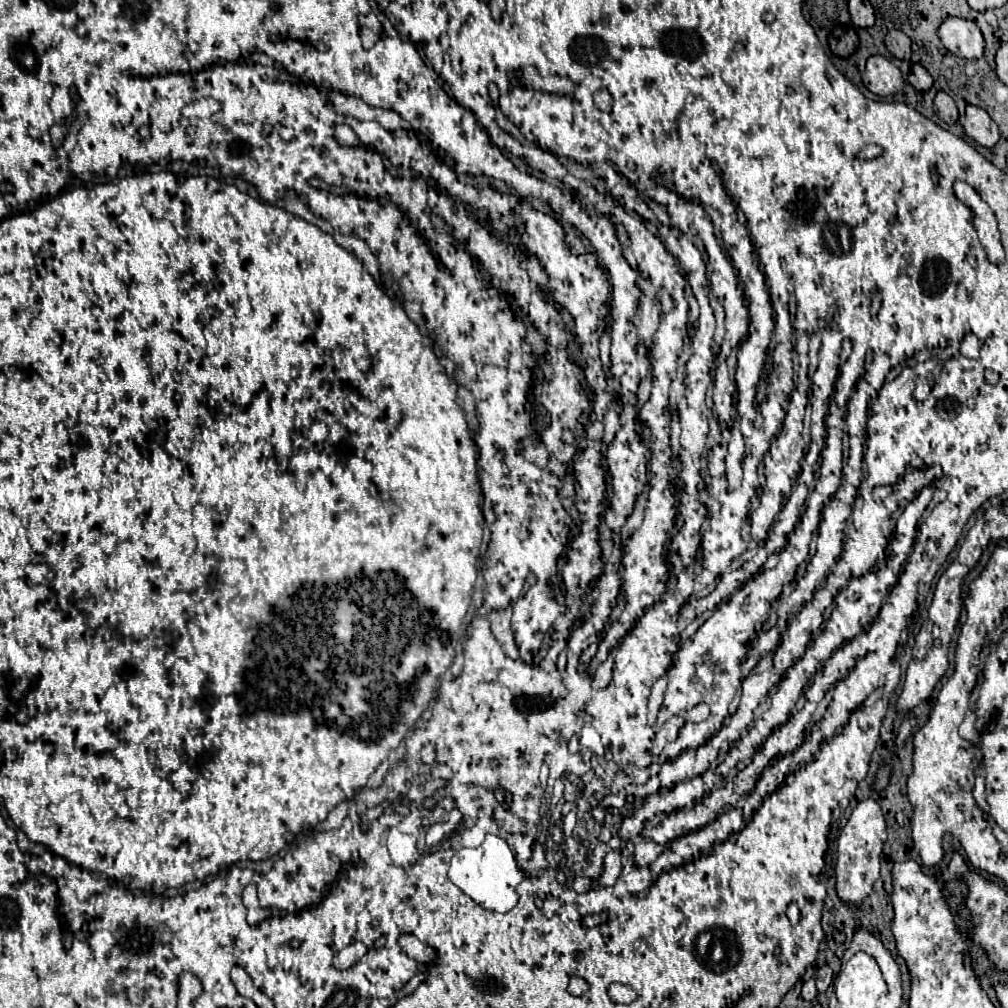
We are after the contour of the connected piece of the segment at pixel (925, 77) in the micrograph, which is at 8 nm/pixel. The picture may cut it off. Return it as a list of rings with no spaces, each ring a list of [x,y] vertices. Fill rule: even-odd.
[[[915,63],[915,65],[911,67],[911,73],[909,73],[909,83],[911,83],[917,91],[929,91],[931,85],[933,85],[933,77],[929,75],[929,71],[927,71],[923,65]]]

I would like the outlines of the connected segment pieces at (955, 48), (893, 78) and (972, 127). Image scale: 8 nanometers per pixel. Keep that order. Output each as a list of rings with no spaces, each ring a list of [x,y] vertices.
[[[951,17],[939,25],[939,39],[947,51],[963,59],[981,59],[983,57],[983,35],[973,21]]]
[[[873,55],[867,59],[867,69],[863,73],[863,85],[881,97],[893,95],[903,87],[903,77],[897,65],[893,65],[883,55]]]
[[[967,105],[963,129],[973,141],[977,141],[983,147],[993,147],[999,141],[999,129],[995,121],[981,107]]]

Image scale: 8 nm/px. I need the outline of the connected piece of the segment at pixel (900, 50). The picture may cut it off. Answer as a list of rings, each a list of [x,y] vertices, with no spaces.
[[[889,31],[885,35],[885,45],[889,49],[889,53],[895,57],[895,59],[905,59],[907,55],[911,55],[911,39],[903,33],[903,31]]]

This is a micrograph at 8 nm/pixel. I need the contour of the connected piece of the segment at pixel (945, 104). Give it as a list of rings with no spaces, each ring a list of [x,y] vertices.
[[[939,91],[939,93],[935,95],[933,109],[935,109],[935,113],[937,113],[947,125],[953,125],[953,123],[957,121],[957,117],[959,117],[955,101],[953,101],[945,91]]]

